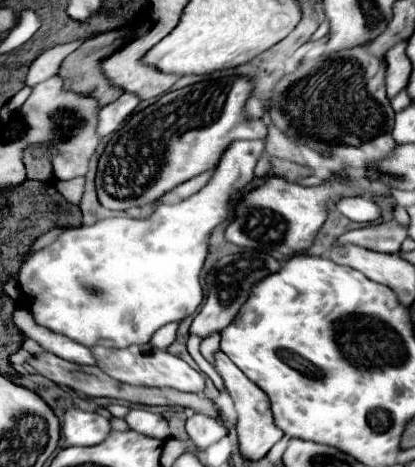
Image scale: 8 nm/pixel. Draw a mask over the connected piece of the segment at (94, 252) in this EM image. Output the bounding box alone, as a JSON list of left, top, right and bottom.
[19,141,265,347]

